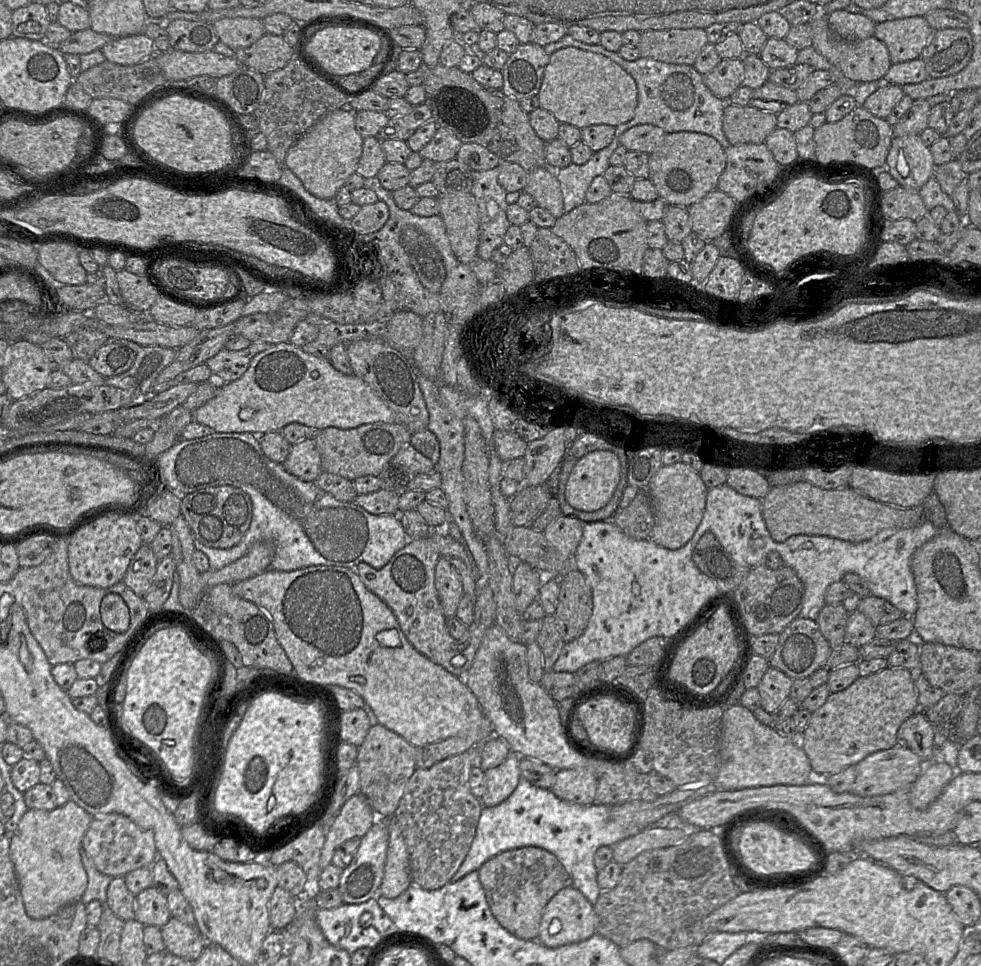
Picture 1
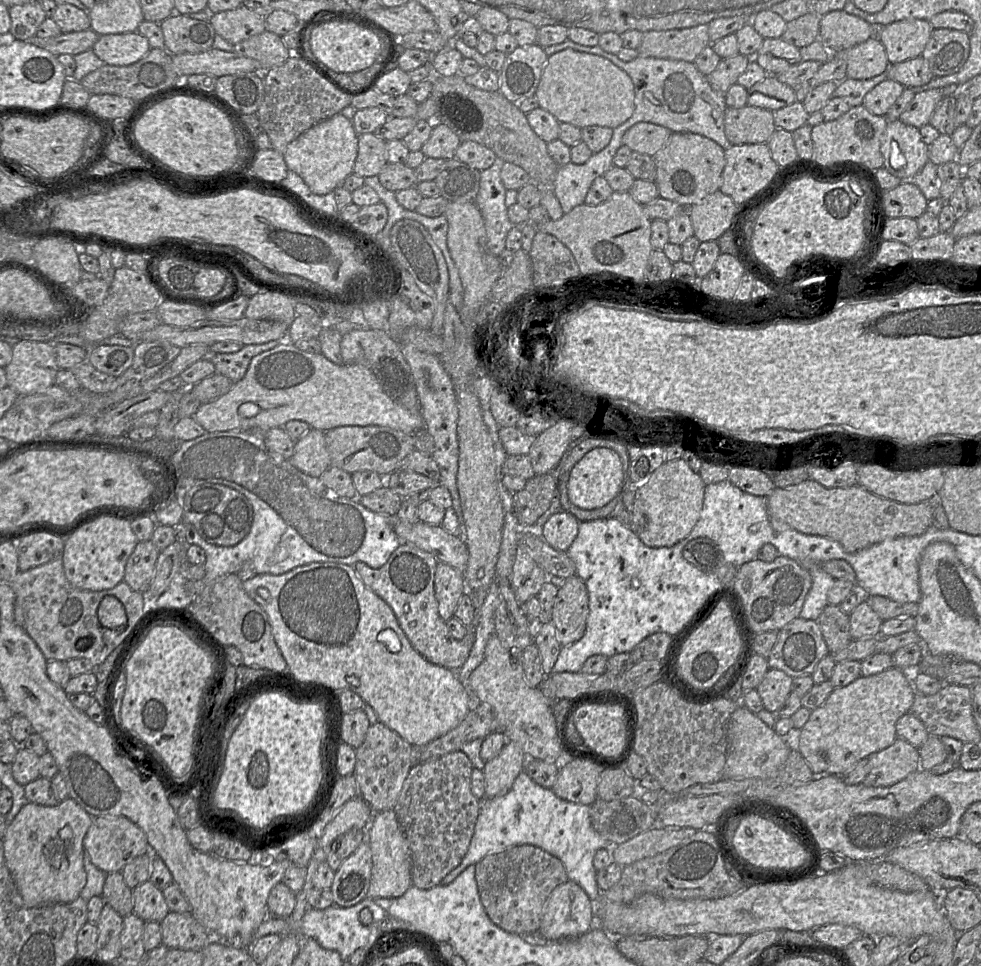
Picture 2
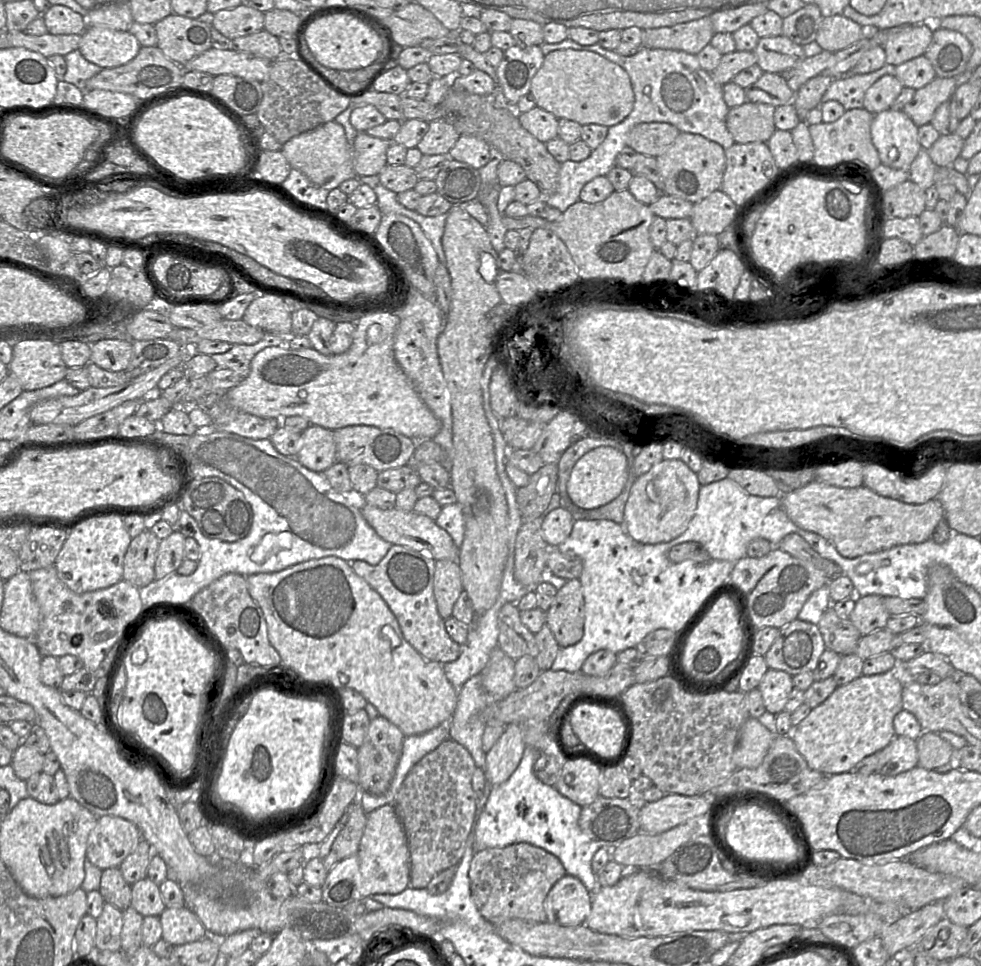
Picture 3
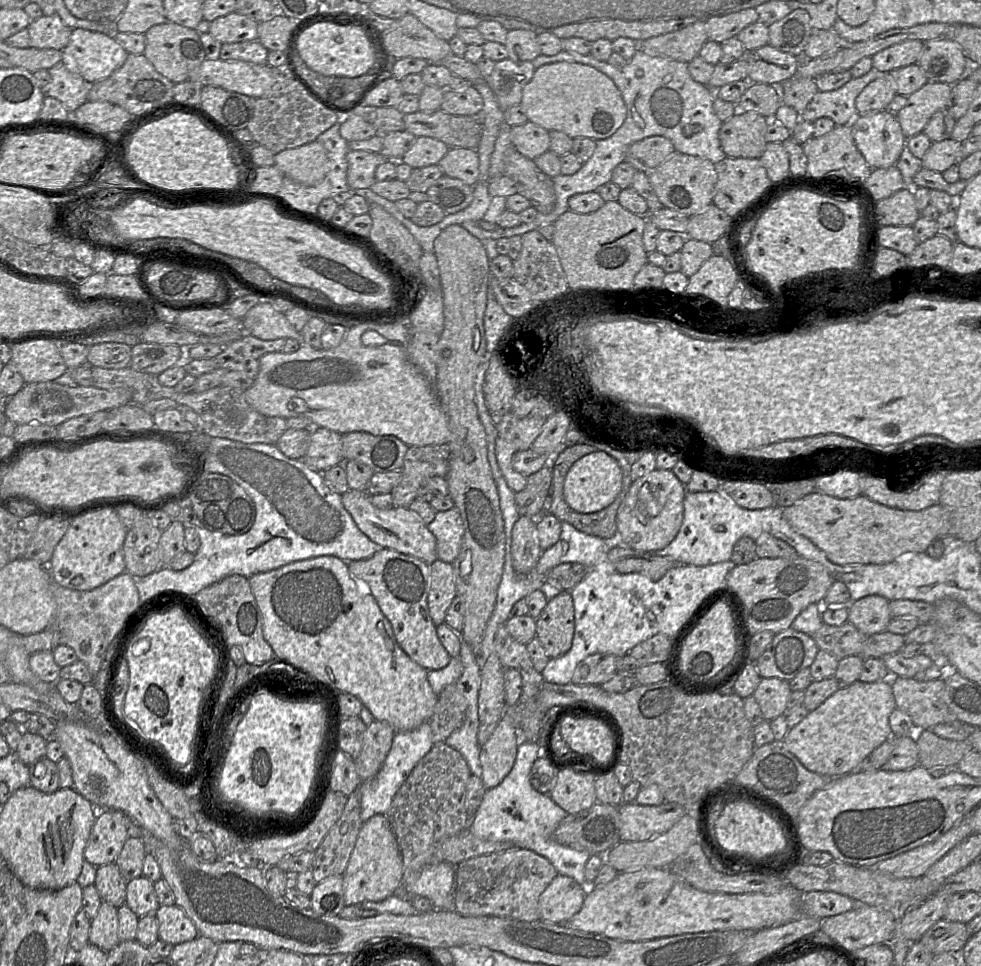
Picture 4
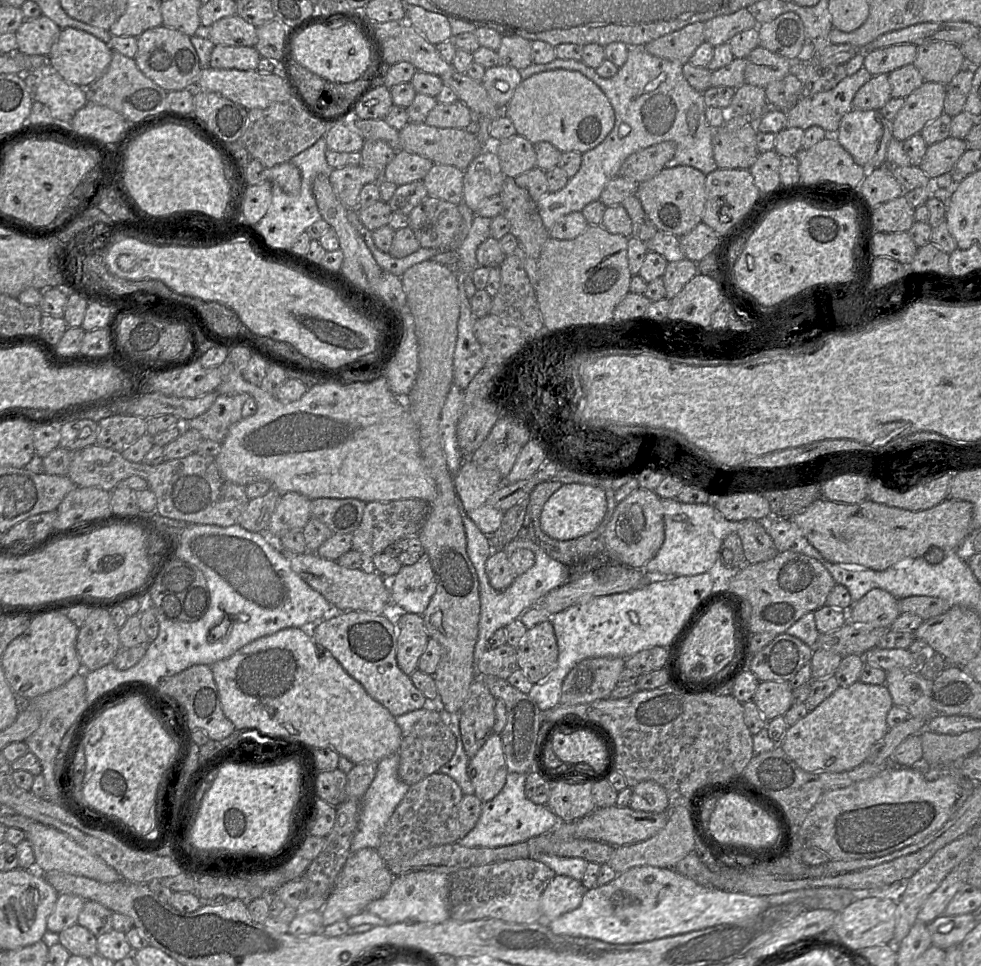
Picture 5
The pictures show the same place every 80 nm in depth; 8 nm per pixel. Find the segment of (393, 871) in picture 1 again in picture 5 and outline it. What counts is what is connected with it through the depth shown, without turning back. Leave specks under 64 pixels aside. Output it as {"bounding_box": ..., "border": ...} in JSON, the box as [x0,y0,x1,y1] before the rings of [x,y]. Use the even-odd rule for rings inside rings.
{"bounding_box":[322,848,394,926],"border":[[[363,848],[350,853],[342,870],[334,882],[331,894],[322,908],[323,926],[329,926],[337,921],[346,920],[365,910],[373,900],[383,897],[389,890],[394,876],[386,862],[372,848]]]}

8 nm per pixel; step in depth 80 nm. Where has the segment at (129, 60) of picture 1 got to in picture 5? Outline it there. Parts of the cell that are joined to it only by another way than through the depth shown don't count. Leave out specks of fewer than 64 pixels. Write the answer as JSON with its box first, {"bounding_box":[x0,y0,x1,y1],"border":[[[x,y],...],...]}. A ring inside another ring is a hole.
{"bounding_box":[48,28,112,88],"border":[[[64,28],[48,55],[48,63],[65,81],[86,88],[105,72],[111,58],[112,50],[107,43],[84,31]]]}

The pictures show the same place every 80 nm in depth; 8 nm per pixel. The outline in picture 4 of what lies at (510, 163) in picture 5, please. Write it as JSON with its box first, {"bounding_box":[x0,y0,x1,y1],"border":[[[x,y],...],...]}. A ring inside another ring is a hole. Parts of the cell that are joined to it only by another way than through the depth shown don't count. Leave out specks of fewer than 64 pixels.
{"bounding_box":[511,120,549,159],"border":[[[527,120],[511,127],[511,143],[520,154],[535,159],[549,149],[549,131]]]}

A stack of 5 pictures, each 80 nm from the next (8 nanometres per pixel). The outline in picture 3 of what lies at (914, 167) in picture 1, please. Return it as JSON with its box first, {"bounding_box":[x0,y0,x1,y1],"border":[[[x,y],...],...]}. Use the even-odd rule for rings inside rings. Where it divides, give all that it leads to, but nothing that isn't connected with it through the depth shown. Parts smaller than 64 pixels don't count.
{"bounding_box":[871,109,922,171],"border":[[[887,109],[874,114],[871,138],[881,164],[908,171],[922,148],[918,128],[903,111]]]}

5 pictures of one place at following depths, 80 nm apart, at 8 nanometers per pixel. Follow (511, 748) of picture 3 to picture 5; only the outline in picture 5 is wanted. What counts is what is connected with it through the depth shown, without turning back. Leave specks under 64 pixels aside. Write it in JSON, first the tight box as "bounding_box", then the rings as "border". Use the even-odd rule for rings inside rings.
{"bounding_box":[467,732,509,802],"border":[[[492,732],[479,751],[469,759],[467,772],[475,795],[483,802],[493,799],[509,774],[499,734]]]}

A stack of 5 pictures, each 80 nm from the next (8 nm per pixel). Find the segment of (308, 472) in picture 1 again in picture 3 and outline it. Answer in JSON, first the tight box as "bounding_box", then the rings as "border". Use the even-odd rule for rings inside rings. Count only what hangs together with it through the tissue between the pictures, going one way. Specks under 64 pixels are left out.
{"bounding_box":[296,425,337,474],"border":[[[310,425],[300,435],[300,450],[296,459],[310,471],[323,474],[337,462],[333,432],[320,426]]]}

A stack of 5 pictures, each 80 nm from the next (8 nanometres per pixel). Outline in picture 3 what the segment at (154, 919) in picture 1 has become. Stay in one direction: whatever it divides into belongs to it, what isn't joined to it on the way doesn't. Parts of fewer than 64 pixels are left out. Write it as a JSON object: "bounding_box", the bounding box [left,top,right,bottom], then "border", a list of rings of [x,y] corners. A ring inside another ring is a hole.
{"bounding_box":[131,877,166,917],"border":[[[147,877],[131,885],[131,905],[140,915],[159,917],[166,908],[159,886]]]}

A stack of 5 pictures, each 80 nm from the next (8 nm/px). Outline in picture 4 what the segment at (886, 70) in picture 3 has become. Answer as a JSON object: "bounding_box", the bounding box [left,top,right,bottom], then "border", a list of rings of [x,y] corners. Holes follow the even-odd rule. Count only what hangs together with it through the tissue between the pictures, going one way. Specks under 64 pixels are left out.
{"bounding_box":[799,69,888,126],"border":[[[871,69],[858,78],[852,78],[837,90],[817,92],[805,110],[799,114],[799,120],[814,122],[827,117],[832,119],[836,126],[850,125],[858,115],[855,106],[857,96],[870,82],[888,73]]]}

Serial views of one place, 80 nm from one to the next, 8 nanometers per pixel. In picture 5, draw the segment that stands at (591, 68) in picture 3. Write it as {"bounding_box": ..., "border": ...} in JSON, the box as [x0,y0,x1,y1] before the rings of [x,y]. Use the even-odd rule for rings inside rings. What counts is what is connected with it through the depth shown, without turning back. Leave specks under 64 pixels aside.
{"bounding_box":[504,69,615,153],"border":[[[552,69],[522,80],[504,109],[519,134],[535,144],[547,141],[561,153],[584,153],[600,144],[614,126],[615,115],[603,91],[578,71]]]}

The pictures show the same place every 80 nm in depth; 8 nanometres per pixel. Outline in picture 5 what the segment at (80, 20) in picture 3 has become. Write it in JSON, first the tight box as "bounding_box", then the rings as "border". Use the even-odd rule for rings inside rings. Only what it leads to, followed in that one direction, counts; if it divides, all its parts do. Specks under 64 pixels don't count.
{"bounding_box":[15,16,61,56],"border":[[[46,16],[25,20],[15,32],[17,50],[26,55],[48,56],[61,28]]]}

